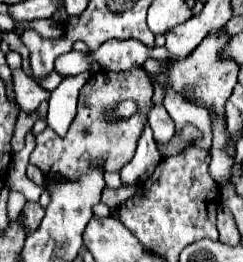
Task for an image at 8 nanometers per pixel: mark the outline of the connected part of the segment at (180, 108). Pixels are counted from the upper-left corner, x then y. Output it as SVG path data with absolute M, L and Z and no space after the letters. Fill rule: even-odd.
M171 88L165 90L163 106L169 112L169 116L173 118L177 130L181 130L185 124L195 124L203 132L203 140L195 142L197 148L203 148L203 150L211 148L211 116L203 106L195 106L195 104L185 102Z

